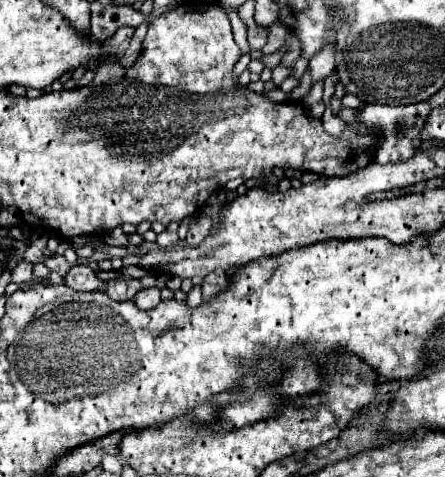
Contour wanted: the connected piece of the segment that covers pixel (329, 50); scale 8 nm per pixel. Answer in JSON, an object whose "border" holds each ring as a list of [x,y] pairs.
{"border":[[[335,38],[325,42],[325,46],[309,60],[309,70],[313,80],[321,80],[335,70]]]}

